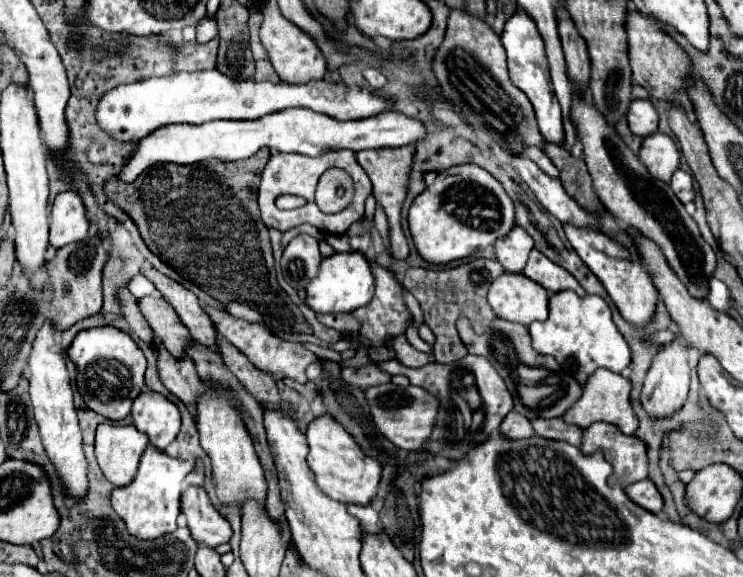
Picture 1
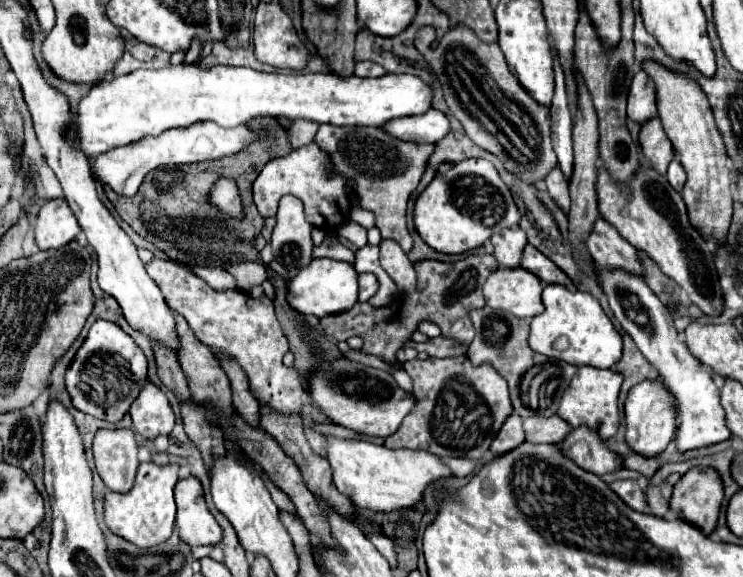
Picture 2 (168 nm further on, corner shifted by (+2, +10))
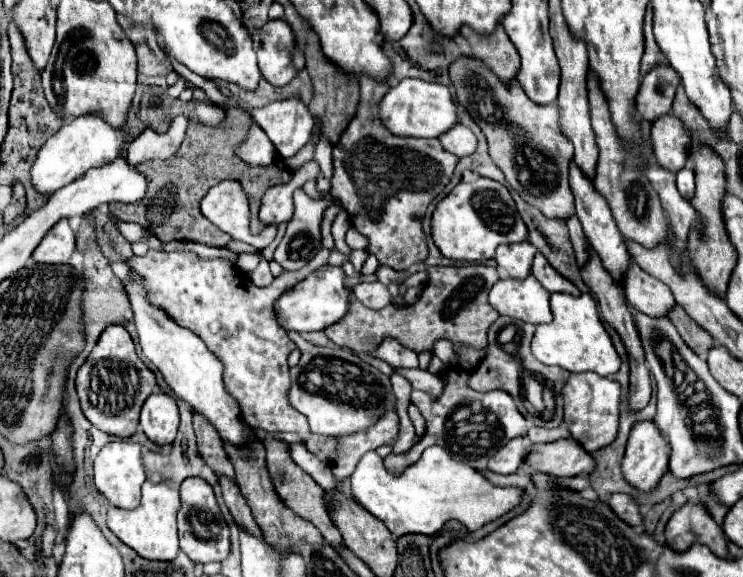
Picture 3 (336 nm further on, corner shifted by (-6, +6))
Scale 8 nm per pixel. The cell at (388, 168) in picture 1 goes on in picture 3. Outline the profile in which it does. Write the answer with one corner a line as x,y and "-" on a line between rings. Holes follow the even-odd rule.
361,74
361,108
357,118
349,122
349,128
341,134
341,140
333,146
333,176
331,176
331,196
339,198
351,216
351,224
369,238
369,252
377,256
381,264
395,270
405,270
419,260
427,258
427,242
421,228
421,218
429,202
443,192
449,182
457,156
447,152
435,138
401,138
391,134
377,120
377,102
389,90
389,82
373,80
369,74

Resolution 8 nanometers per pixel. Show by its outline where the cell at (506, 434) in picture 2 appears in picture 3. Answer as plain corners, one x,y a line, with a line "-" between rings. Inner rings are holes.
517,436
513,440
509,440
509,444
505,444
491,460
489,460
489,470
499,472
499,474
513,474
517,472
517,468
521,466
521,462
525,460
527,454
527,446
525,446
525,438

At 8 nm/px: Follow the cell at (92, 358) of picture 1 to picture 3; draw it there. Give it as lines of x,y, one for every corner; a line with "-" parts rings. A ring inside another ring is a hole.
109,326
97,340
95,348
79,368
75,378
81,410
85,418
99,430
113,436
133,436
139,424
139,412
143,402
157,386
155,374
143,364
135,352
135,344
123,326

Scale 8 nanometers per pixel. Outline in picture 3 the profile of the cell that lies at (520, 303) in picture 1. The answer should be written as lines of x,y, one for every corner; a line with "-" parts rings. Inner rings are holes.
529,274
525,280
499,280
489,292
489,304
503,316
545,324
553,320
549,310
549,292
541,288
541,282

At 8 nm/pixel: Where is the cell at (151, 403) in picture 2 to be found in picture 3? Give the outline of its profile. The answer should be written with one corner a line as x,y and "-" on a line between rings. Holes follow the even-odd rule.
163,392
151,394
141,410
141,428
157,446
173,444
179,428
179,410
175,400

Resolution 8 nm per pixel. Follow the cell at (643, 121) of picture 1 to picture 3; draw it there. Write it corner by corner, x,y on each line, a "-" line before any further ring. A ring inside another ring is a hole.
655,66
641,82
641,88
635,96
637,114
653,122
659,116
665,116
671,110
675,88
679,84
679,76
669,66

